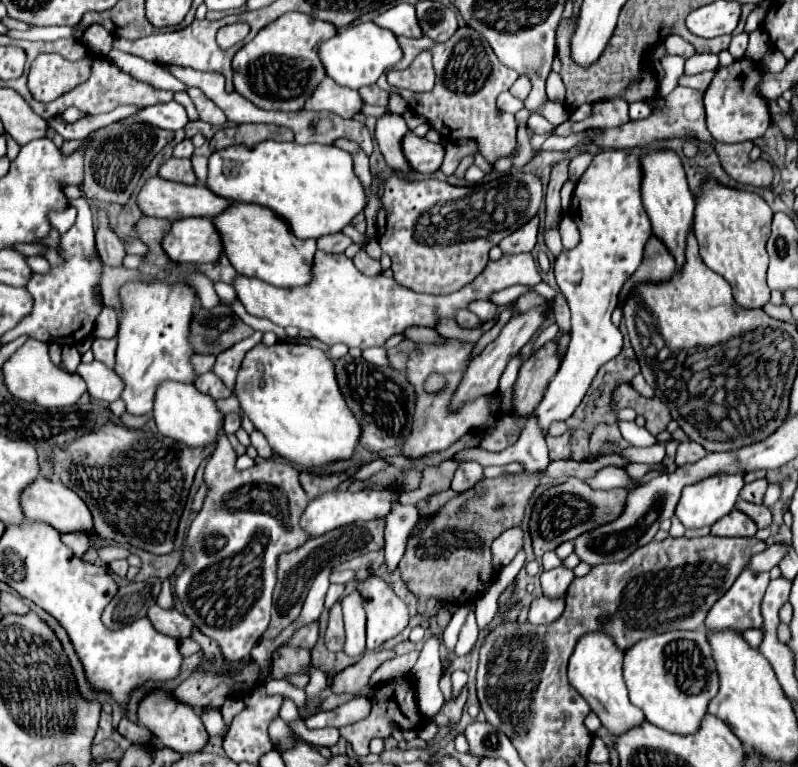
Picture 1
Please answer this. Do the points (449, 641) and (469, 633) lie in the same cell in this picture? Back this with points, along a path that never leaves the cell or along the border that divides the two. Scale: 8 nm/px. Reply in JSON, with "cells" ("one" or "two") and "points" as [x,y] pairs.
{"cells":"two","points":[[454,654],[454,648],[456,647],[460,630],[462,629],[464,622],[466,621],[469,608]]}

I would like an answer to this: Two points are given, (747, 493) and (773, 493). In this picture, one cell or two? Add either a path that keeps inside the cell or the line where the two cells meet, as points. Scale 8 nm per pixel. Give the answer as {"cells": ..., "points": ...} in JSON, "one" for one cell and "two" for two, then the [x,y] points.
{"cells":"two","points":[[763,504],[763,499],[769,485]]}

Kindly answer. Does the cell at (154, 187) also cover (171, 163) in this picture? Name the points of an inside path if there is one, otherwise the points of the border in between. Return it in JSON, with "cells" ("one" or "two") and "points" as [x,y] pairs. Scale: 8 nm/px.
{"cells":"two","points":[[159,175],[162,178],[165,178],[166,180],[172,182],[181,182],[185,185],[196,185],[198,182]]}

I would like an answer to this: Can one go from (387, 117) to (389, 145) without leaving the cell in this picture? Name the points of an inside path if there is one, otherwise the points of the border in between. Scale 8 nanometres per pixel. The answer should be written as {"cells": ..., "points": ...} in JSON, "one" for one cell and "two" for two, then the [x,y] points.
{"cells":"one","points":[[387,131]]}

